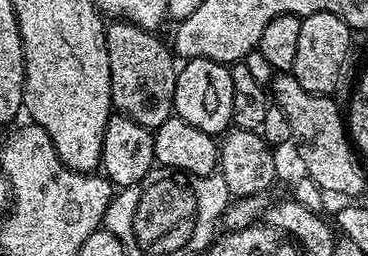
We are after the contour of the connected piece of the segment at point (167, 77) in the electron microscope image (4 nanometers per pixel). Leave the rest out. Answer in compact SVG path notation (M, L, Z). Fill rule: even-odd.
M116 19L106 26L105 47L109 55L111 104L116 114L141 123L146 129L157 130L173 115L175 107L175 75L177 61L172 50L155 38L150 29L142 29L132 21Z

